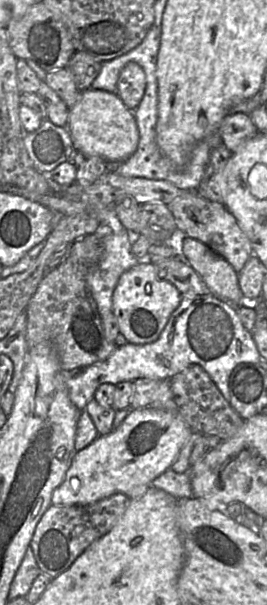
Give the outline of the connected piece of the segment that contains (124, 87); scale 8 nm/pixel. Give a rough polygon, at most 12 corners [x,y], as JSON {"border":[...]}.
{"border":[[129,62],[121,71],[117,94],[135,109],[146,89],[144,69]]}

